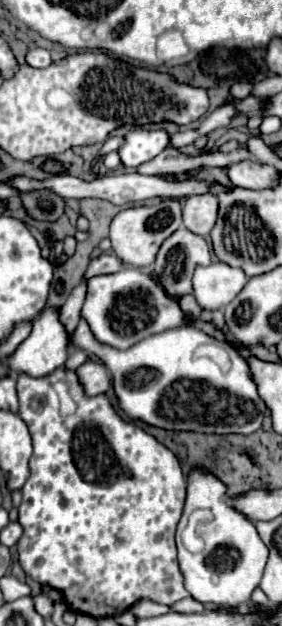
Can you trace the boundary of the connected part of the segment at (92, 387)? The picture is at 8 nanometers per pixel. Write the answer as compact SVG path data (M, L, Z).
M90 359L86 361L82 367L76 369L82 385L84 385L84 391L86 395L100 395L100 393L106 393L110 383L112 383L112 375L108 371L106 365Z

